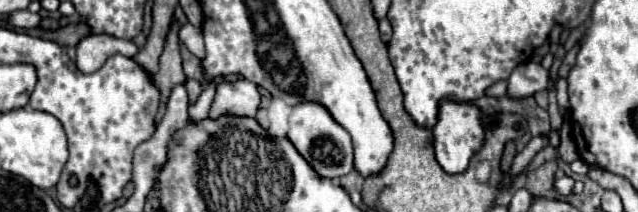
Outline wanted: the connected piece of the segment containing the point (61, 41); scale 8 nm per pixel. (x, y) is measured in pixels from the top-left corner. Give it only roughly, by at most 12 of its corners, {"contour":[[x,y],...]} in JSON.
{"contour":[[86,23],[58,31],[40,31],[40,37],[62,47],[74,47],[90,29]]}

